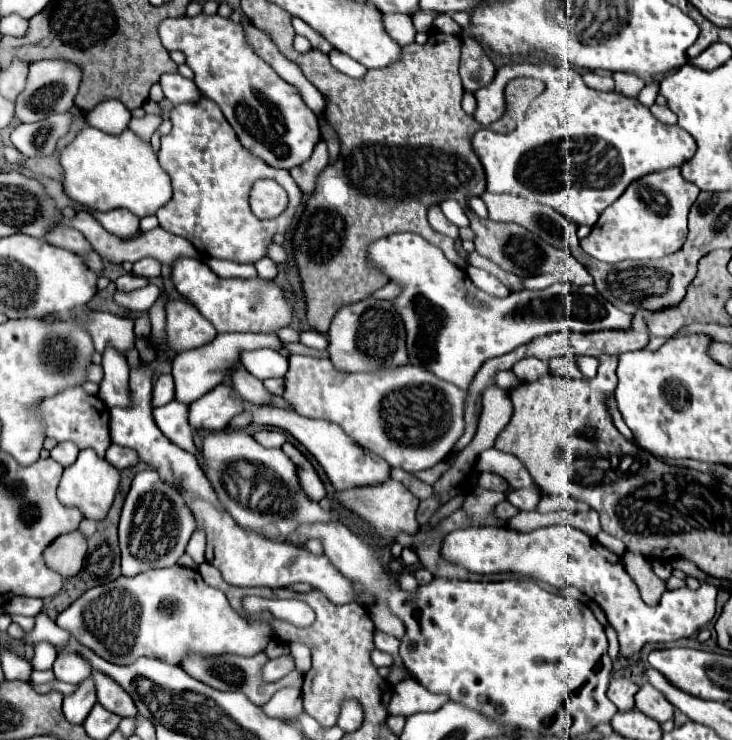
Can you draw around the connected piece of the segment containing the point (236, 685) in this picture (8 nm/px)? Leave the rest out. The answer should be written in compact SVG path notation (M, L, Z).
M187 653L185 659L181 661L181 669L191 675L193 679L213 687L213 689L219 689L219 691L241 691L247 695L247 699L259 707L263 707L271 695L281 689L281 687L297 687L301 689L301 683L303 683L303 675L297 673L295 669L281 677L279 681L275 683L261 683L261 679L257 679L257 671L261 671L261 663L265 663L267 655L265 653L257 653L253 657L241 657L241 655L233 655L233 653L227 653L227 655L215 655L215 657L201 657L201 655L193 655L193 653Z

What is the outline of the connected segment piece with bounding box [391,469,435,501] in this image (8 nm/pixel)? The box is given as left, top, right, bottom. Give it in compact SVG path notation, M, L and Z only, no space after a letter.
M391 469L391 479L395 479L395 481L399 481L399 483L403 483L417 499L431 499L433 495L435 495L435 491L433 491L433 487L431 485L427 485L427 483L421 483L419 479L415 479L411 473L407 473L407 471L403 471L403 469Z

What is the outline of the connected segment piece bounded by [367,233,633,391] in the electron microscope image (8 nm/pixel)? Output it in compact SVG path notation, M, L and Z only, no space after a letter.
M393 233L373 241L367 249L367 259L373 269L383 273L389 283L401 287L401 293L391 301L395 311L399 313L405 329L407 329L407 355L409 363L415 367L423 367L435 377L457 385L459 389L467 389L479 371L479 367L491 359L513 351L519 345L529 343L535 337L555 333L555 331L577 331L577 333L593 333L593 331L631 331L633 317L613 307L605 301L595 289L575 291L571 285L553 285L543 291L517 291L507 295L505 299L497 299L479 291L473 281L467 277L463 269L451 263L435 245L427 243L423 237L415 233Z

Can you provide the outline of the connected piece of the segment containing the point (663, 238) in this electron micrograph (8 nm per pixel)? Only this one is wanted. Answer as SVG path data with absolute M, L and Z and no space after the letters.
M679 167L645 175L637 179L637 183L631 183L613 207L607 207L601 213L593 231L581 241L581 248L588 255L609 264L625 259L661 259L671 255L683 247L687 237L687 215L697 195L697 187L681 179Z

